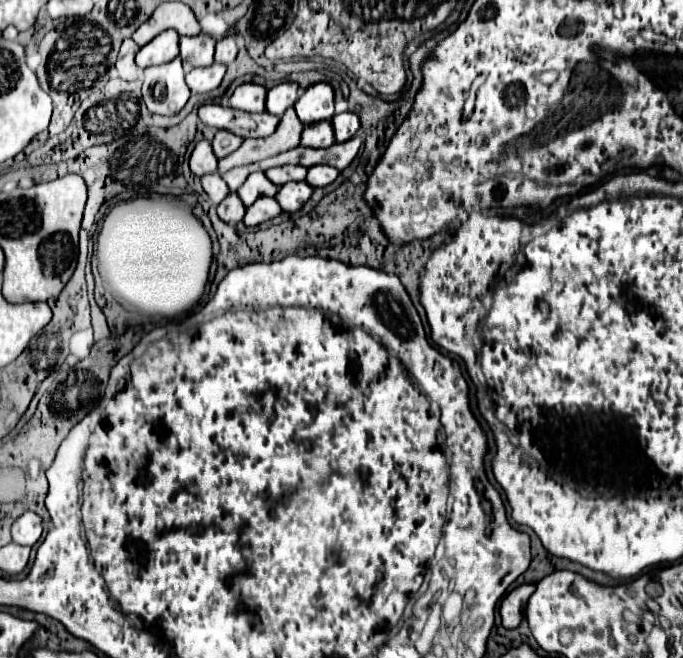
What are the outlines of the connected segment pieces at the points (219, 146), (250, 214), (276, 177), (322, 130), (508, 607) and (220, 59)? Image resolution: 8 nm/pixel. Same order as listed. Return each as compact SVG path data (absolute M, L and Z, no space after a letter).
M218 131L218 133L216 133L216 137L212 139L212 149L214 149L214 155L216 155L218 159L222 159L222 157L230 155L230 153L234 153L234 151L242 145L242 141L244 141L244 139L236 137L236 135L232 135L232 133Z
M260 197L250 209L246 209L244 225L246 227L258 227L264 221L270 221L282 213L278 201L274 197Z
M286 165L286 167L274 167L274 169L268 169L266 171L266 177L274 183L274 185L286 185L290 181L306 181L306 173L308 169L306 167L292 167L292 165Z
M320 121L318 125L310 125L302 133L302 147L312 147L312 149L326 149L334 145L334 129L330 121Z
M520 585L506 595L506 599L500 603L502 627L516 629L522 623L524 607L526 607L526 601L530 599L530 593L534 593L534 585Z
M224 37L222 41L216 43L216 55L214 55L216 63L230 65L236 59L236 55L238 55L238 47L236 47L234 37Z

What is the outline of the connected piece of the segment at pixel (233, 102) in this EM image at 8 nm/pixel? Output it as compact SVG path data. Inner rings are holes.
M246 83L246 85L236 87L228 105L232 109L240 109L246 113L264 113L266 111L264 101L266 101L266 89L262 85Z

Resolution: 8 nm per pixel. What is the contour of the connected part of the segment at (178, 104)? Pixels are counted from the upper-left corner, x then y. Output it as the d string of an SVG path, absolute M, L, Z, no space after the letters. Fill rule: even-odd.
M176 57L168 65L144 69L142 97L150 113L176 115L190 97L190 89L184 83L182 61Z

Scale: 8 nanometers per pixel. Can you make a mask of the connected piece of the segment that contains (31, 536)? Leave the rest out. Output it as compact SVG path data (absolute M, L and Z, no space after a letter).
M26 511L12 523L12 541L18 545L34 545L42 535L42 519L40 515Z

